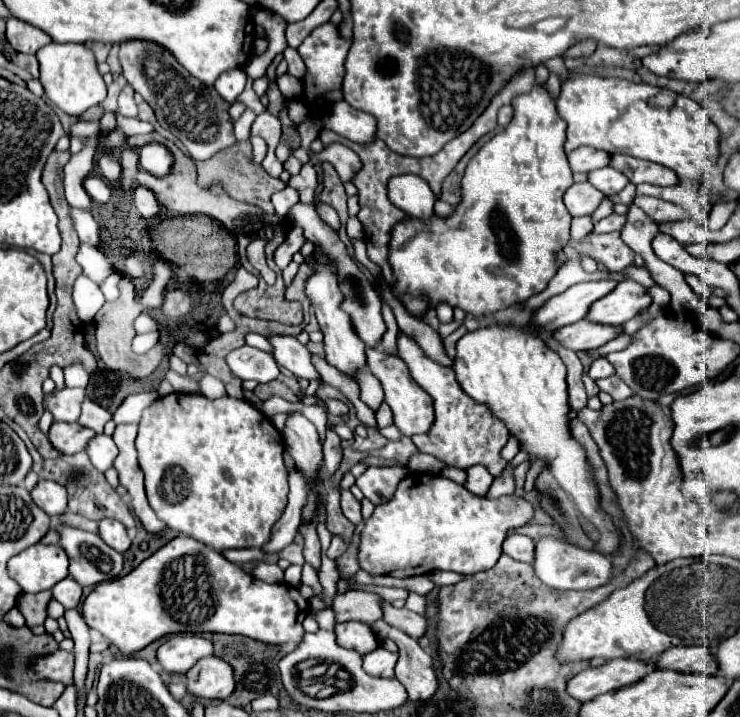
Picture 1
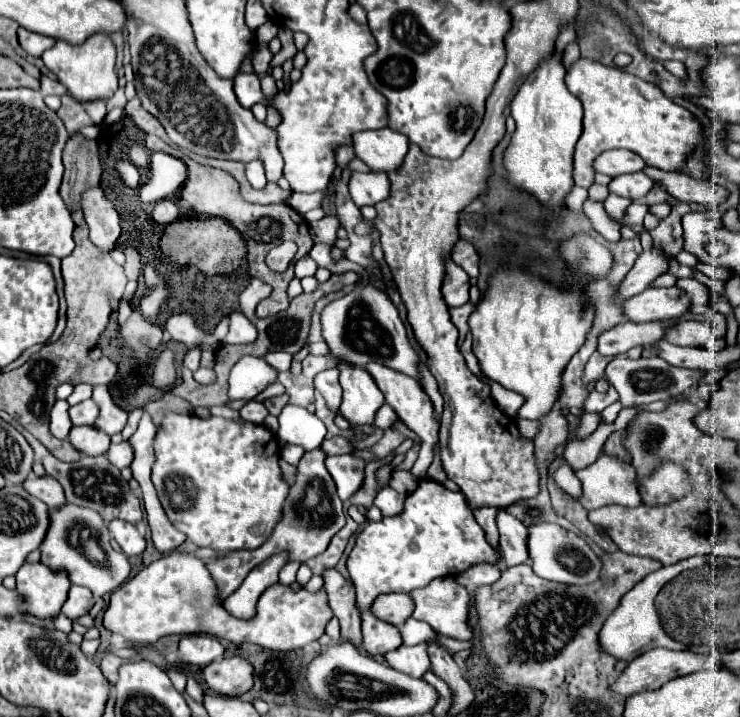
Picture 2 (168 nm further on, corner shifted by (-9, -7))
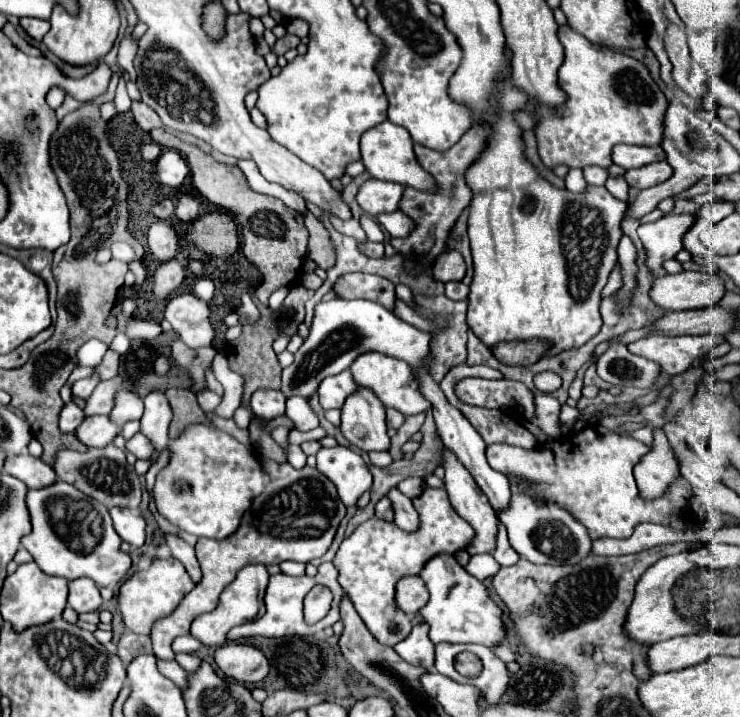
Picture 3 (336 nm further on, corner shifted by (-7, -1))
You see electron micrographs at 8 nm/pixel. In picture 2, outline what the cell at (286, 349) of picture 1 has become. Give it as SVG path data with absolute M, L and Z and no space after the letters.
M339 368L325 370L315 376L315 388L323 394L327 408L337 412L341 406L341 386L339 386Z

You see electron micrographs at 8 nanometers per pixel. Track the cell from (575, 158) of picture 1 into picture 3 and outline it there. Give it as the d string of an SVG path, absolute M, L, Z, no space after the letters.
M617 144L611 152L611 160L613 160L613 164L629 170L629 168L639 168L639 166L651 164L651 162L661 162L661 160L665 160L665 154L663 154L663 148Z

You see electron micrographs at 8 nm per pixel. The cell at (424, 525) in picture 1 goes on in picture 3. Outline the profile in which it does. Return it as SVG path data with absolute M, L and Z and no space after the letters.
M425 488L421 496L413 498L413 506L419 512L419 530L405 532L393 522L383 522L373 516L341 542L333 558L333 564L339 570L339 584L367 630L385 646L395 646L407 638L413 628L411 618L395 606L395 584L399 578L419 574L435 554L457 554L459 550L465 550L475 536L475 530L451 508L445 488Z

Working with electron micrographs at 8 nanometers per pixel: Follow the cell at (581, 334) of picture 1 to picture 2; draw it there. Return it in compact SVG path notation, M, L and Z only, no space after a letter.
M625 322L621 328L613 328L599 336L597 352L603 356L619 356L631 350L633 346L647 346L665 338L667 330L673 328L675 322Z

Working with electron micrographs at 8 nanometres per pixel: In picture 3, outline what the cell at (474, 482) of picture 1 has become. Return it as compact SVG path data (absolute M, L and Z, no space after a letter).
M491 552L471 556L469 562L467 562L467 566L465 566L465 570L467 570L471 576L475 576L477 580L485 580L485 578L495 576L499 568L501 568L501 566L495 562L495 558L493 558Z

